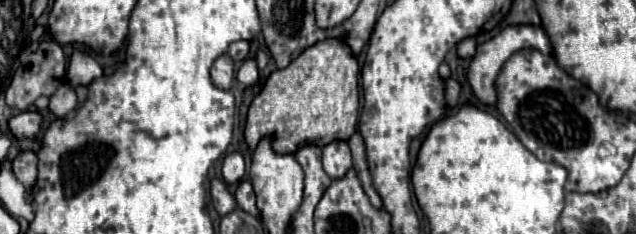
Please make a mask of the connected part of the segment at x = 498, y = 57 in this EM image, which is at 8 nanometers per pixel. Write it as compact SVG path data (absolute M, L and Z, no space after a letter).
M526 24L526 26L508 26L498 36L494 36L492 40L488 40L488 42L484 42L484 44L478 46L478 52L472 58L470 68L468 68L468 82L470 82L474 94L478 96L478 100L482 104L488 104L488 106L494 106L496 104L494 80L496 80L502 64L512 56L512 52L518 52L522 48L536 48L540 52L552 52L546 32L540 26L530 26L530 24Z

